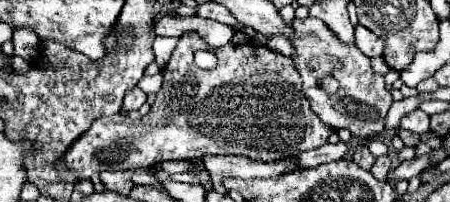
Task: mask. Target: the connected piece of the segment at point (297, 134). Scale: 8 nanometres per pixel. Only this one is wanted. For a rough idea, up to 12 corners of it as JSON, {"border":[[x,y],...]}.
{"border":[[177,42],[149,116],[115,114],[57,162],[83,180],[207,154],[327,144],[289,56]]}

